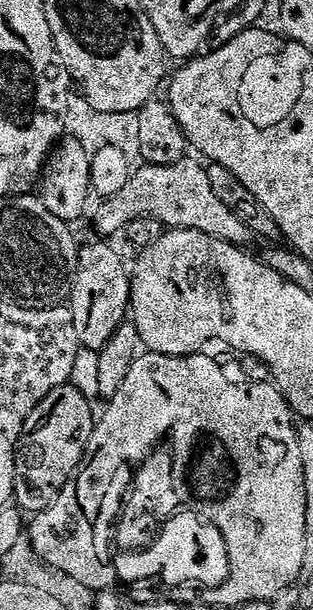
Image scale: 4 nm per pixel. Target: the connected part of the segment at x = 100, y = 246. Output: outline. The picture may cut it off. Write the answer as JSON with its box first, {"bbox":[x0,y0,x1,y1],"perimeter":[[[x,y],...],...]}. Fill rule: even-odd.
{"bbox":[69,240,131,352],"perimeter":[[[105,240],[85,245],[70,277],[72,294],[69,309],[75,324],[76,337],[82,349],[89,352],[100,352],[112,340],[112,336],[126,321],[130,309],[131,284],[128,271],[118,254]]]}

